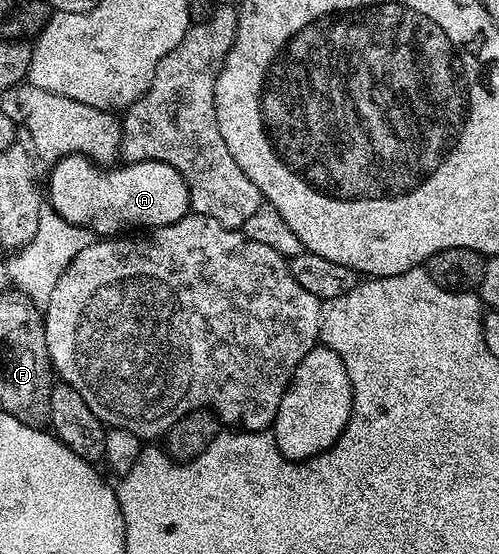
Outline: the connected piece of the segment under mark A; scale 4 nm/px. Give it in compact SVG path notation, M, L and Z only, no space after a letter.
M67 155L52 164L47 183L47 203L54 207L59 217L73 226L83 227L97 237L117 237L129 233L132 227L152 229L171 225L190 214L189 190L185 179L171 165L159 161L125 163L124 165L98 165L88 155Z

